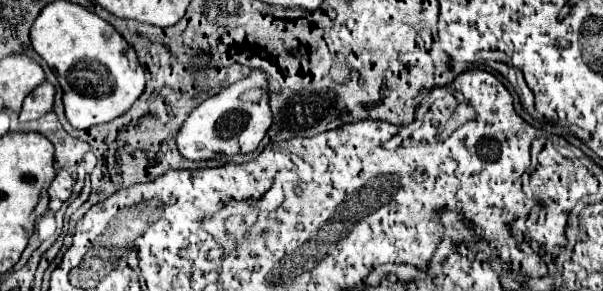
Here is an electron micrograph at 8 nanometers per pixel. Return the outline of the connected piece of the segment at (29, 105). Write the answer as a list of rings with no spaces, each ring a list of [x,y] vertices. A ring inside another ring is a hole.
[[[44,80],[38,88],[34,88],[26,96],[24,106],[20,110],[20,122],[24,124],[24,122],[30,122],[30,120],[38,120],[46,112],[50,112],[52,106],[54,106],[54,96],[56,96],[54,84],[50,84],[48,80]]]

